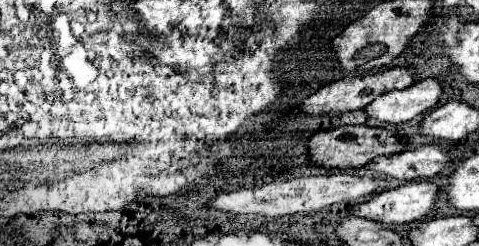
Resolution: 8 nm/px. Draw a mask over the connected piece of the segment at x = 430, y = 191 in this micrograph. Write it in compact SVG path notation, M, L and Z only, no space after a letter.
M409 181L395 189L381 191L367 203L357 205L357 217L381 221L387 225L413 223L429 215L437 205L439 187L433 181Z

